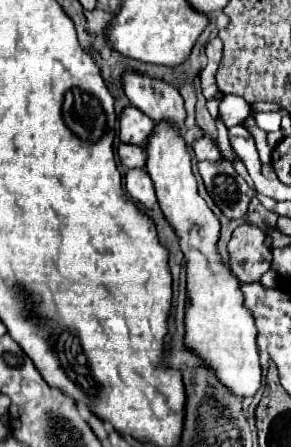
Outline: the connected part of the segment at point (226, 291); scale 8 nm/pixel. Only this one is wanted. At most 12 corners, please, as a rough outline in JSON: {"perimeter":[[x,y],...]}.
{"perimeter":[[181,131],[147,173],[185,255],[183,345],[233,397],[261,387],[253,313],[219,259]]}

